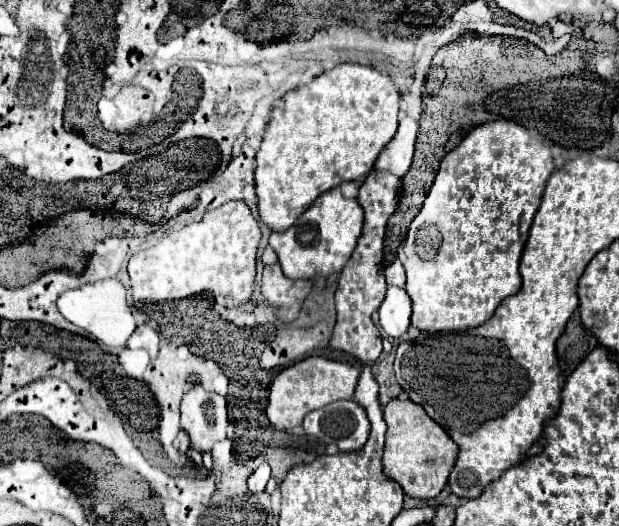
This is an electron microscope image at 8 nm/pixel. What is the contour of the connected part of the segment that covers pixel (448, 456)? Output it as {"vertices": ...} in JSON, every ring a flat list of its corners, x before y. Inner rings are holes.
{"vertices":[[392,399,386,409,384,409,384,419,388,425,386,431,386,447,384,447,384,473,394,479,408,497,416,497,416,499,432,499,438,497,438,493,442,491,442,487,448,481,450,469,454,467,456,455,458,455,458,447,454,445,454,441,448,437,448,433,436,423,432,421,424,409,420,405,414,405,410,399]]}

